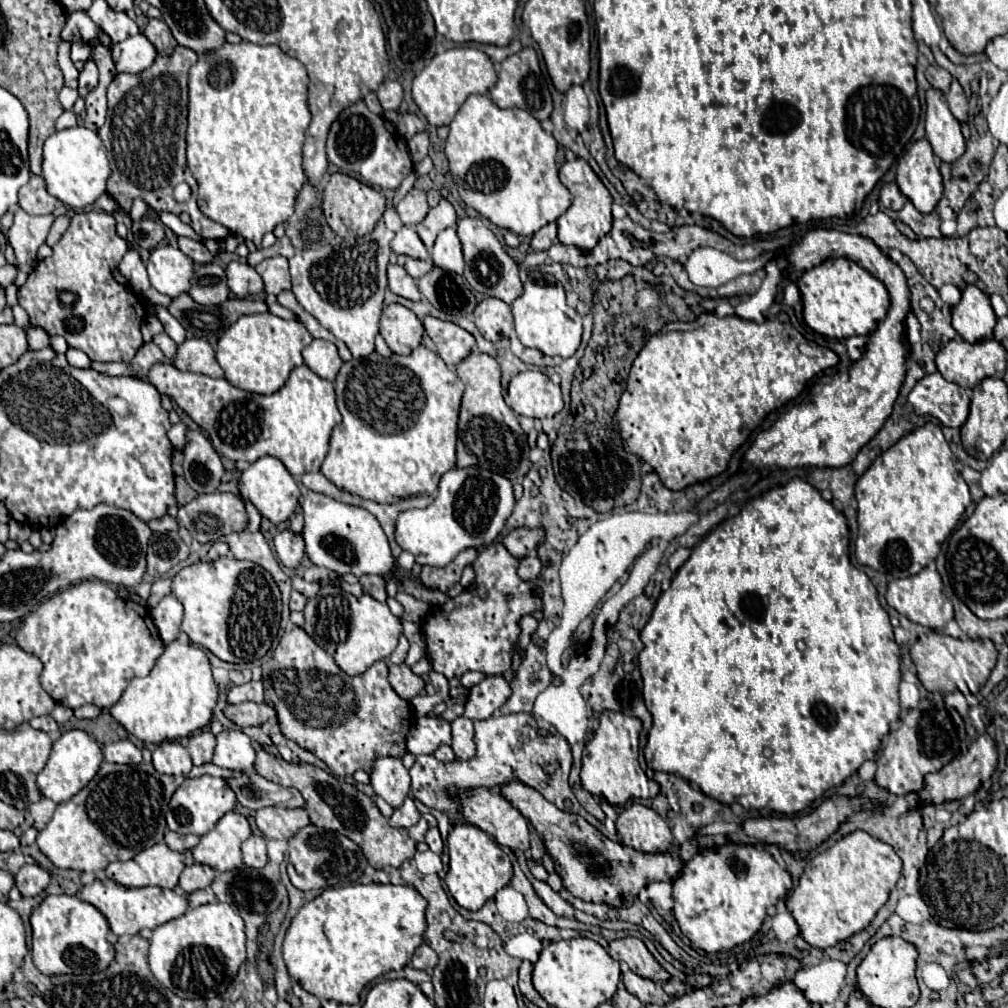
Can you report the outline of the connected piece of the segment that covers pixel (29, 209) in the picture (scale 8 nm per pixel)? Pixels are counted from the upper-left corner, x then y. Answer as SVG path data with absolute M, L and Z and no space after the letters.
M32 175L18 195L18 205L30 215L48 215L54 211L54 203L56 199L46 191L46 183L38 175Z

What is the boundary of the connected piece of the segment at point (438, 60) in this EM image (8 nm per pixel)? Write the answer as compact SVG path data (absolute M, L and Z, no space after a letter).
M454 47L444 53L438 53L430 65L426 65L412 83L412 99L428 119L430 125L450 125L454 115L460 111L468 95L480 93L486 95L496 83L496 71L490 57L474 47Z

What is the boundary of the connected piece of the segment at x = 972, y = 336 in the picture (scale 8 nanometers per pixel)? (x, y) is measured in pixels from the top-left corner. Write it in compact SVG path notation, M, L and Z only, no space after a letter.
M968 285L962 291L962 299L952 307L952 327L968 343L978 343L992 337L996 315L990 299L976 285Z

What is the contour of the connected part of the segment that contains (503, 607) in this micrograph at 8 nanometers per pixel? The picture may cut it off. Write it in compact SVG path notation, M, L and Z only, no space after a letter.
M500 541L482 547L478 559L474 561L474 573L476 573L474 583L468 589L464 589L458 597L448 599L444 605L436 607L424 617L422 629L426 637L428 659L436 673L442 673L446 679L452 677L460 679L466 671L482 671L486 675L502 675L510 671L512 647L520 639L520 619L524 615L532 615L534 611L542 609L542 599L540 595L534 593L534 585L530 581L520 579L516 569L518 569L518 559Z

